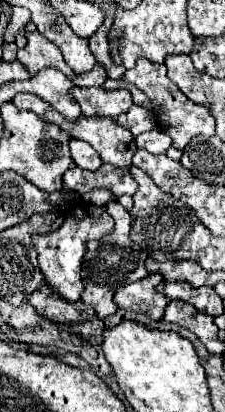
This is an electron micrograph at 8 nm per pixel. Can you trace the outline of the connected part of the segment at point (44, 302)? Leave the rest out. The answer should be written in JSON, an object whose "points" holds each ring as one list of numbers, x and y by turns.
{"points":[[41,286,29,296,31,306,51,322,57,324,71,324,71,322,85,322,95,318,95,310,83,302,65,302,51,292,49,286]]}

